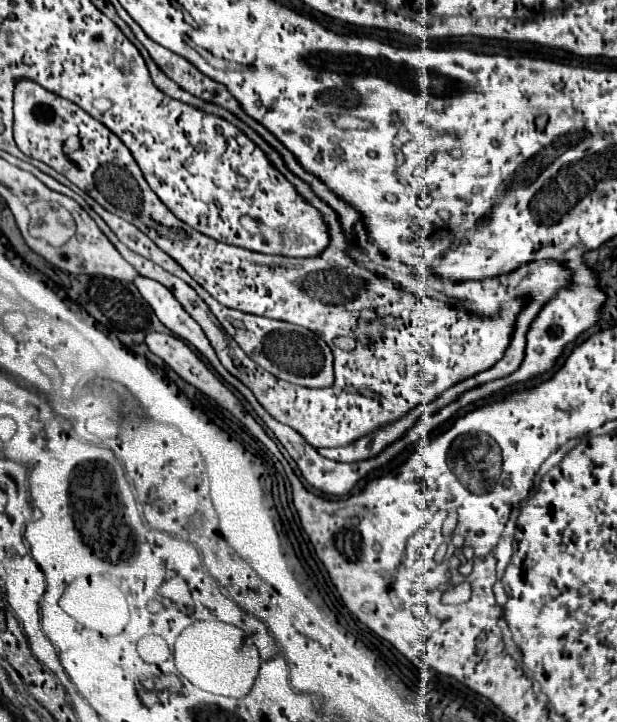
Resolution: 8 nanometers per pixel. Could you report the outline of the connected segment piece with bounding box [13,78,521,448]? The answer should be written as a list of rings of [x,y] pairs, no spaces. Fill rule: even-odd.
[[[17,78],[17,80],[15,80],[13,102],[15,102],[15,104],[13,104],[13,112],[15,112],[13,136],[15,136],[15,142],[17,142],[17,146],[19,146],[19,150],[21,150],[23,154],[27,154],[27,156],[31,156],[31,158],[35,158],[35,160],[45,162],[47,166],[51,166],[53,170],[57,170],[59,174],[63,174],[65,178],[69,178],[77,188],[81,188],[85,194],[89,194],[89,196],[91,196],[97,204],[101,204],[105,210],[109,210],[109,212],[117,214],[119,218],[123,218],[123,220],[135,224],[135,226],[137,226],[143,234],[147,234],[165,254],[169,254],[195,282],[199,282],[217,302],[221,302],[221,304],[225,304],[225,306],[231,306],[231,308],[235,308],[235,310],[241,310],[241,312],[265,316],[267,318],[275,318],[275,320],[285,320],[285,322],[291,322],[291,324],[297,324],[297,326],[305,326],[307,330],[315,332],[317,336],[321,336],[321,338],[331,346],[331,352],[333,352],[333,358],[335,358],[335,360],[333,360],[333,366],[335,366],[335,382],[333,382],[333,386],[329,386],[329,388],[305,388],[305,386],[297,386],[297,384],[291,384],[291,382],[283,382],[283,380],[275,378],[273,374],[269,374],[267,370],[263,370],[259,364],[255,364],[255,362],[253,362],[249,356],[245,356],[245,354],[217,352],[219,360],[229,360],[229,364],[223,364],[223,366],[225,366],[233,376],[237,376],[237,378],[255,394],[255,398],[259,400],[259,404],[261,404],[271,416],[275,416],[275,420],[279,420],[279,422],[283,422],[283,424],[295,428],[295,430],[297,430],[303,438],[307,438],[307,442],[309,442],[311,446],[315,446],[315,448],[345,446],[345,444],[357,440],[357,436],[365,436],[365,434],[373,432],[373,428],[379,428],[381,424],[389,424],[389,422],[401,418],[405,412],[409,412],[409,410],[415,408],[417,404],[423,404],[423,402],[427,402],[427,400],[437,398],[443,390],[447,390],[447,388],[453,386],[455,382],[461,382],[461,380],[465,380],[465,378],[469,378],[469,376],[473,376],[473,374],[477,374],[477,372],[481,372],[481,370],[485,370],[485,368],[491,368],[491,366],[503,356],[505,348],[509,346],[509,334],[511,334],[511,328],[513,328],[513,316],[517,314],[517,308],[521,308],[521,300],[513,300],[513,304],[507,304],[507,306],[505,306],[505,312],[501,312],[501,316],[483,318],[483,316],[465,316],[463,312],[457,312],[457,310],[453,310],[453,308],[449,308],[447,304],[437,302],[437,300],[415,298],[415,296],[411,296],[411,294],[399,290],[397,284],[393,284],[391,280],[383,280],[383,278],[379,278],[377,274],[371,274],[371,272],[363,270],[363,268],[357,266],[353,260],[349,260],[349,256],[345,256],[345,252],[347,252],[347,238],[343,236],[343,229],[341,228],[341,224],[339,224],[339,218],[337,218],[337,213],[334,210],[333,212],[325,212],[325,214],[327,214],[327,220],[324,221],[328,226],[330,243],[329,246],[323,250],[321,256],[313,256],[313,258],[267,256],[267,254],[257,254],[257,252],[251,252],[251,250],[245,250],[245,248],[237,248],[237,246],[231,246],[231,244],[225,244],[225,242],[217,242],[217,240],[213,240],[213,238],[209,238],[209,236],[205,236],[205,234],[201,234],[201,232],[189,228],[187,224],[181,224],[181,220],[177,220],[177,218],[165,208],[165,204],[157,198],[157,194],[149,188],[149,184],[145,182],[145,178],[143,178],[143,174],[141,174],[141,170],[139,170],[139,166],[137,166],[137,162],[135,162],[135,158],[133,158],[131,152],[127,150],[127,146],[125,146],[109,128],[105,128],[99,120],[95,120],[93,116],[89,116],[83,108],[79,108],[79,106],[75,106],[73,102],[69,102],[69,100],[65,100],[65,98],[61,98],[61,96],[57,96],[57,94],[45,90],[45,88],[41,88],[39,84],[35,84],[33,80],[27,80],[27,78]],[[315,276],[319,278],[319,286],[309,286],[309,278],[315,278]],[[335,336],[353,336],[353,338],[357,340],[357,348],[355,348],[353,352],[343,352],[343,350],[335,348],[335,346],[331,344],[331,340],[333,340]],[[365,338],[369,338],[369,346],[365,346],[365,342],[363,342]]]

